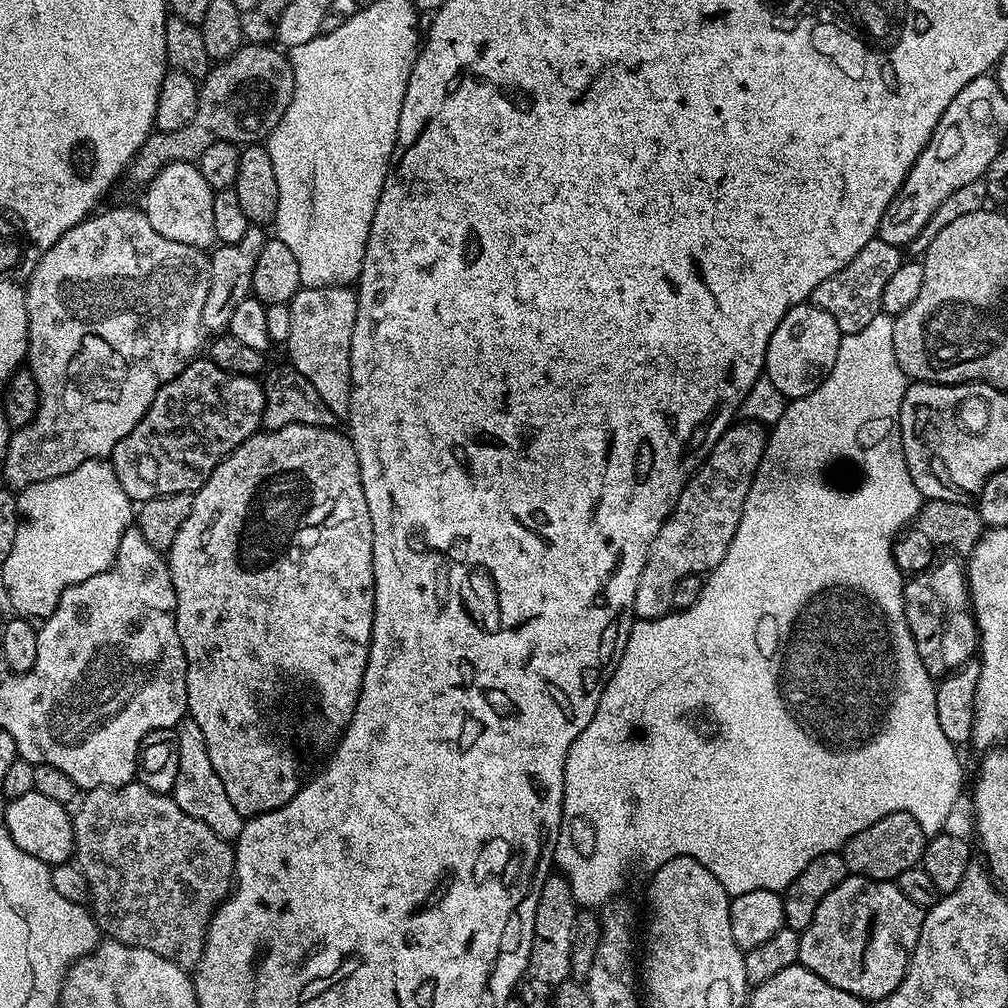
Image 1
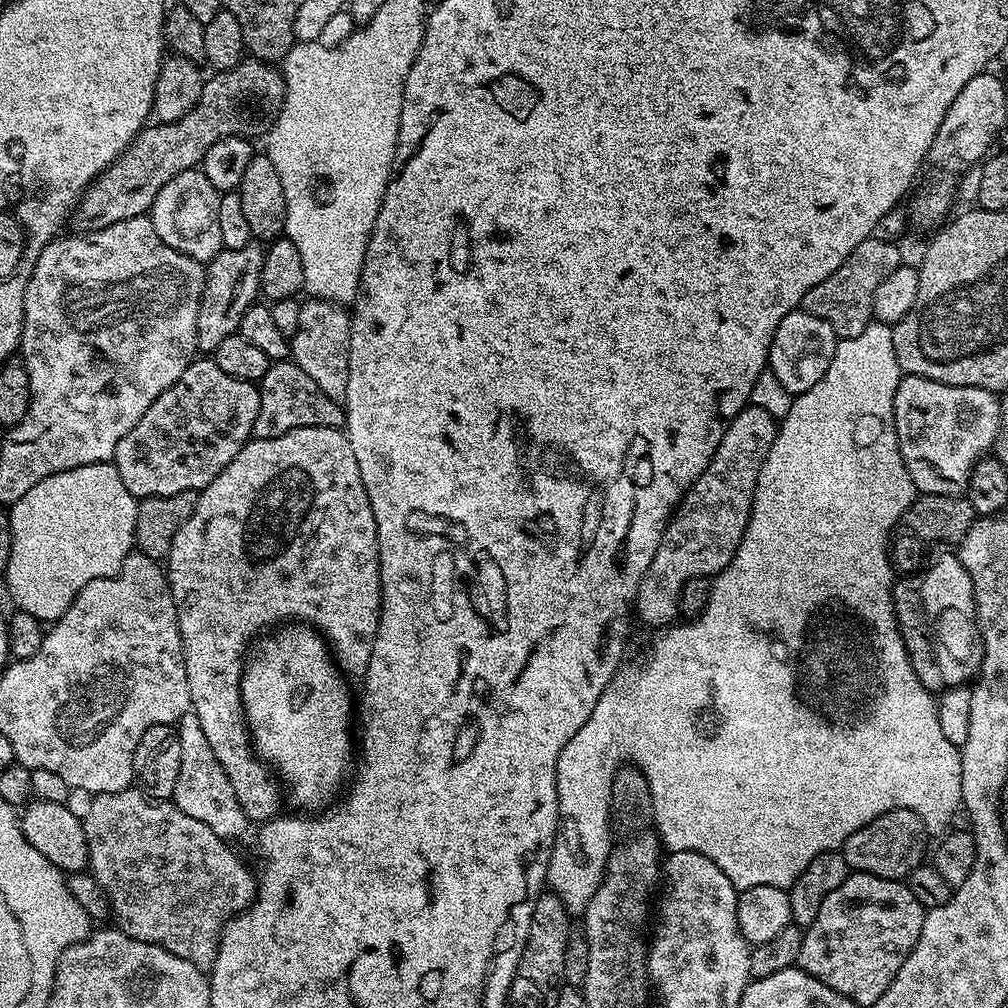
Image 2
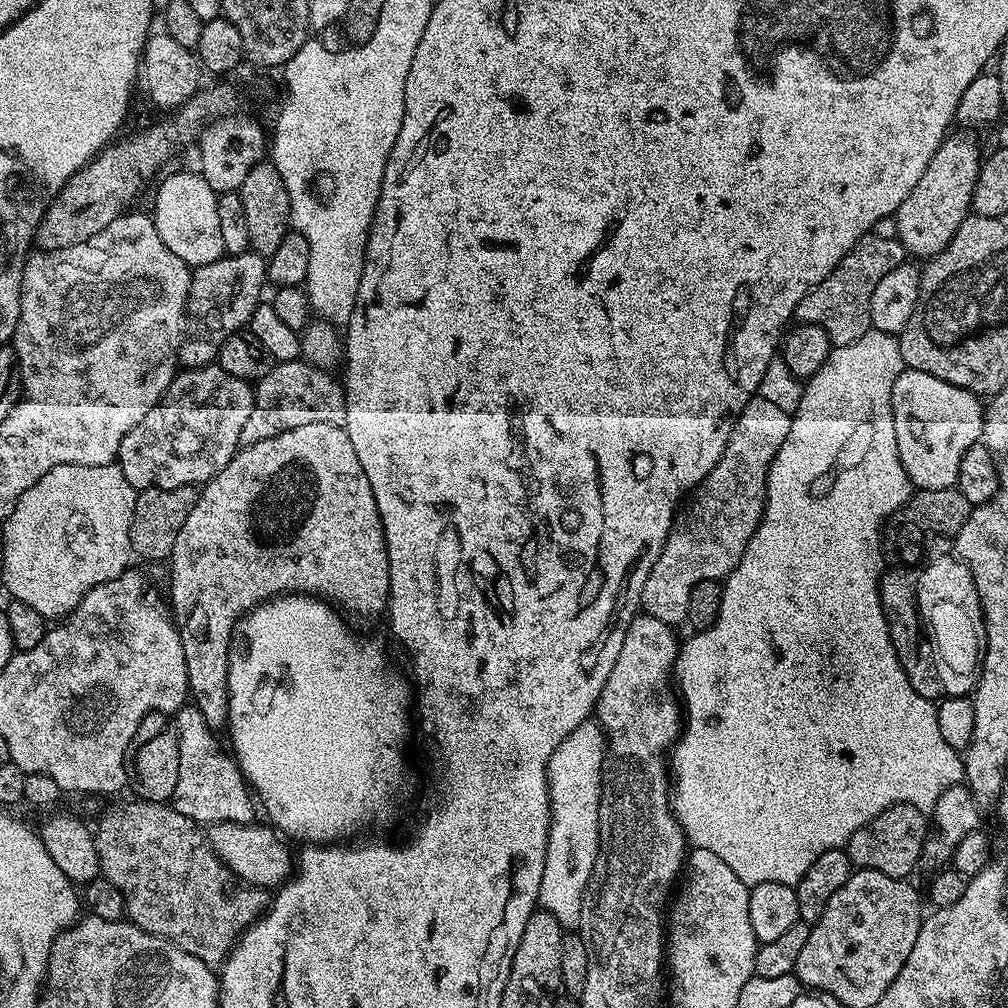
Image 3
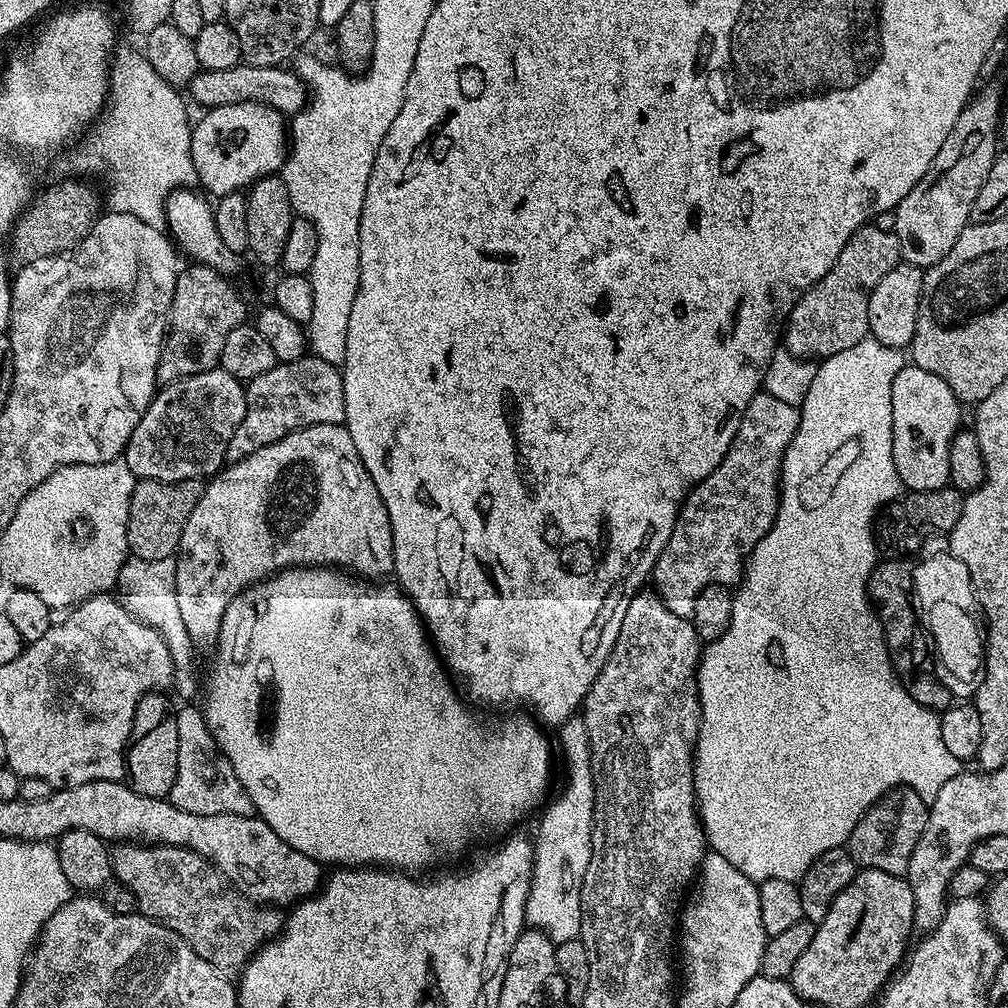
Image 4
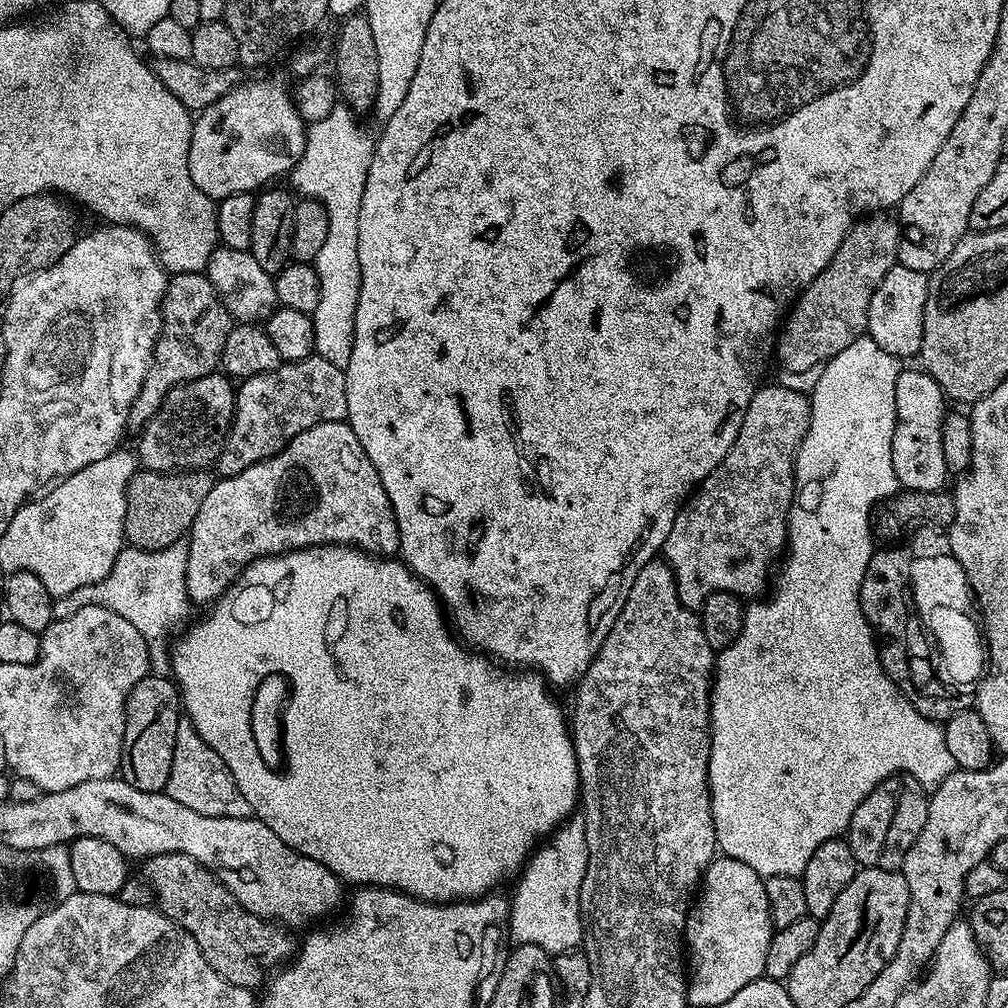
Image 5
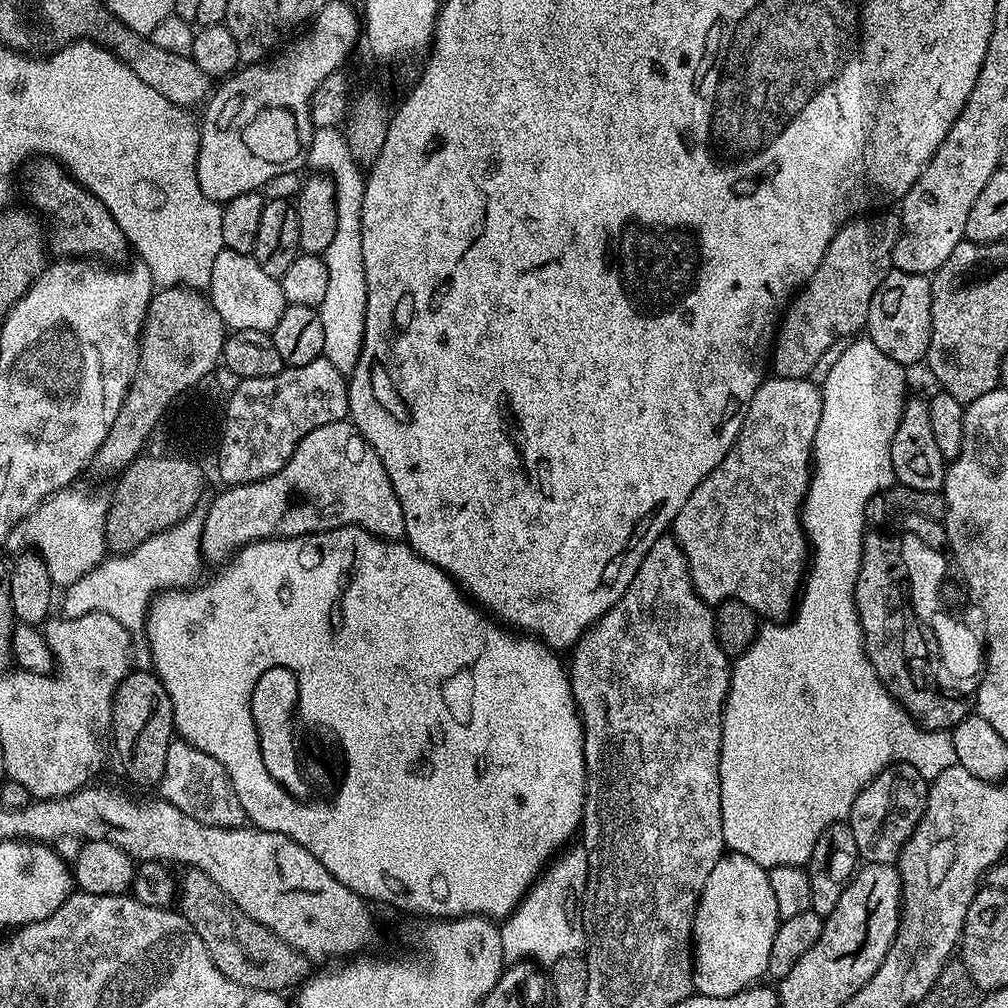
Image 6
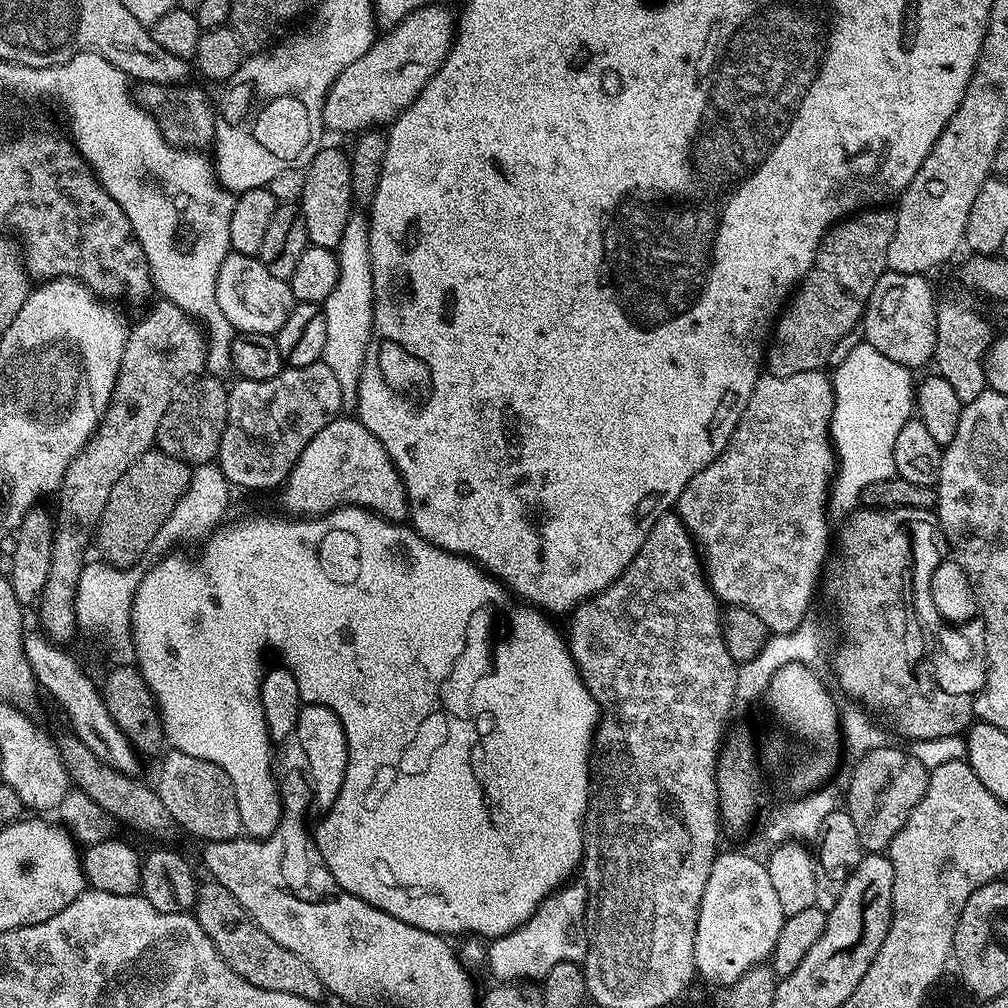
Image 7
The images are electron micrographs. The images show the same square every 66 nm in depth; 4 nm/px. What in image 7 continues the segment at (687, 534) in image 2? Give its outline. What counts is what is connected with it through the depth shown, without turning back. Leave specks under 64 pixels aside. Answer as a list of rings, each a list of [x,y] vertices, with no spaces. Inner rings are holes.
[[[817,370],[789,376],[761,374],[754,386],[754,394],[750,394],[750,402],[746,402],[746,410],[742,410],[734,434],[728,439],[726,450],[722,450],[722,454],[714,458],[714,462],[710,462],[706,470],[690,478],[686,490],[682,490],[674,505],[675,515],[680,517],[686,530],[692,533],[692,539],[696,541],[702,553],[704,574],[708,577],[708,584],[712,587],[716,599],[725,605],[742,606],[746,610],[751,610],[753,614],[758,614],[758,618],[766,622],[769,633],[777,636],[798,630],[798,626],[809,619],[808,607],[811,606],[812,595],[816,592],[816,579],[824,568],[824,558],[828,554],[830,489],[836,474],[836,449],[832,446],[832,415],[835,401],[832,378],[827,371]]]

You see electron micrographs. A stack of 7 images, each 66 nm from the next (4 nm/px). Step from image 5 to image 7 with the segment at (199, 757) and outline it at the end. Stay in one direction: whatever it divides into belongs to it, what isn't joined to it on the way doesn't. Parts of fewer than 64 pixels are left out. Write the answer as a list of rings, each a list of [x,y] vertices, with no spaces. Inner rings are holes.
[[[175,750],[165,751],[160,762],[160,777],[154,780],[154,787],[162,798],[162,806],[170,810],[170,818],[177,829],[185,828],[202,842],[235,840],[244,832],[242,814],[238,814],[238,798],[234,798],[234,786],[222,766]]]

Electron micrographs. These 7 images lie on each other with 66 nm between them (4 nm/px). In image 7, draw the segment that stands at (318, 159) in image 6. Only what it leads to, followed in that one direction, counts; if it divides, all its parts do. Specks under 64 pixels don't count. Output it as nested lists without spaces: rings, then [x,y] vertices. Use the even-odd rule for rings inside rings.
[[[352,214],[342,230],[339,248],[335,249],[336,261],[340,264],[338,284],[330,290],[330,298],[323,302],[326,318],[326,346],[322,363],[330,366],[338,386],[342,386],[345,405],[355,405],[358,382],[364,369],[364,359],[368,353],[368,343],[372,340],[372,303],[374,302],[374,282],[370,266],[370,238],[368,221],[363,215]]]

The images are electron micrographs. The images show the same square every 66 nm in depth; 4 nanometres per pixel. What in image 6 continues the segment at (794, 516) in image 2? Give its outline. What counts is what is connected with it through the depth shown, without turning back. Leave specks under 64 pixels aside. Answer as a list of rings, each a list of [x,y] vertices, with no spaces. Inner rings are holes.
[[[856,338],[845,347],[842,358],[834,362],[830,374],[826,374],[826,382],[820,389],[822,394],[822,418],[818,418],[818,434],[814,434],[812,447],[812,478],[808,482],[808,493],[804,496],[804,506],[800,513],[800,522],[804,526],[804,535],[808,538],[810,563],[802,581],[802,591],[794,615],[787,622],[768,622],[757,631],[756,637],[741,656],[731,661],[732,677],[728,687],[728,697],[724,703],[724,721],[722,722],[722,746],[720,747],[720,793],[722,794],[722,834],[724,846],[729,853],[737,852],[758,866],[769,870],[777,866],[807,865],[810,854],[814,850],[814,842],[818,842],[818,834],[826,830],[826,826],[847,821],[850,810],[854,806],[854,798],[873,780],[883,768],[892,764],[912,764],[922,778],[931,782],[942,774],[942,770],[950,770],[956,764],[956,751],[951,735],[944,730],[929,730],[920,727],[911,714],[892,697],[884,681],[880,679],[874,666],[868,660],[868,652],[864,648],[864,631],[860,625],[860,615],[856,609],[856,583],[862,566],[864,553],[864,515],[868,512],[868,503],[875,501],[888,488],[891,488],[896,475],[892,469],[890,450],[894,442],[894,434],[898,430],[898,422],[904,413],[906,395],[904,396],[905,365],[894,362],[874,342],[867,338]],[[583,846],[572,847],[565,847],[549,863],[536,879],[536,883],[528,889],[528,893],[520,899],[520,905],[499,925],[505,961],[533,960],[537,965],[540,963],[550,966],[558,962],[558,958],[574,956],[585,951],[580,904],[584,901],[588,881],[588,855]]]

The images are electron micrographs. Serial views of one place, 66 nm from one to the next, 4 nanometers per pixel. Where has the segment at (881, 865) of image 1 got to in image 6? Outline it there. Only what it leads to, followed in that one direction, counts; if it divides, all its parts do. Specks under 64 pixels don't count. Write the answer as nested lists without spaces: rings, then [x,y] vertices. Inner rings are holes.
[[[892,764],[889,768],[883,768],[870,783],[865,786],[854,798],[854,806],[847,818],[848,829],[854,834],[854,843],[858,846],[858,854],[861,861],[870,864],[896,864],[900,859],[900,851],[906,846],[910,834],[918,826],[918,822],[924,813],[924,807],[928,801],[929,781],[914,770],[912,764]]]

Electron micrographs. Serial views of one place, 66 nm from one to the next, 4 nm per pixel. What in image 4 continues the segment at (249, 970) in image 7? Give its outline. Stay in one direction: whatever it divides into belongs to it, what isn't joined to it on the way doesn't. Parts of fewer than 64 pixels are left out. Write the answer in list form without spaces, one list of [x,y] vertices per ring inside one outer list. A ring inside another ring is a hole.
[[[120,842],[111,849],[112,874],[119,883],[125,884],[134,894],[141,916],[148,916],[154,922],[174,930],[198,954],[206,958],[210,966],[225,974],[236,974],[252,959],[252,955],[263,944],[279,936],[284,927],[285,913],[279,907],[257,904],[244,896],[217,870],[202,854],[189,848],[170,844],[145,844],[143,842]]]

